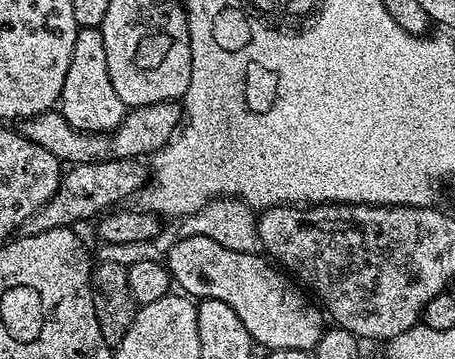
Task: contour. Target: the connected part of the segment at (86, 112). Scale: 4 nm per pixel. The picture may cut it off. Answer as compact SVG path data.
M82 28L76 33L74 54L70 54L66 82L62 82L58 111L79 132L111 134L124 121L126 106L114 91L114 82L110 82L110 66L106 66L106 42L102 42L99 28Z

